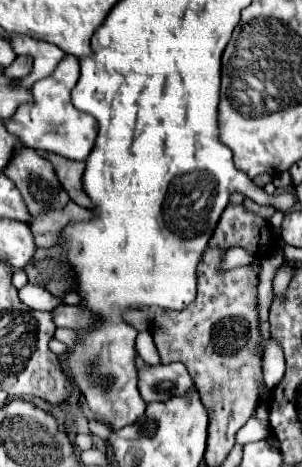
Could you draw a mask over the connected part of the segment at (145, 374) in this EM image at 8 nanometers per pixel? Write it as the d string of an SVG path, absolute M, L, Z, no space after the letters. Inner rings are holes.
M183 363L159 365L159 367L141 367L139 369L139 393L145 403L167 401L171 397L185 395L191 387L195 387L189 371Z

